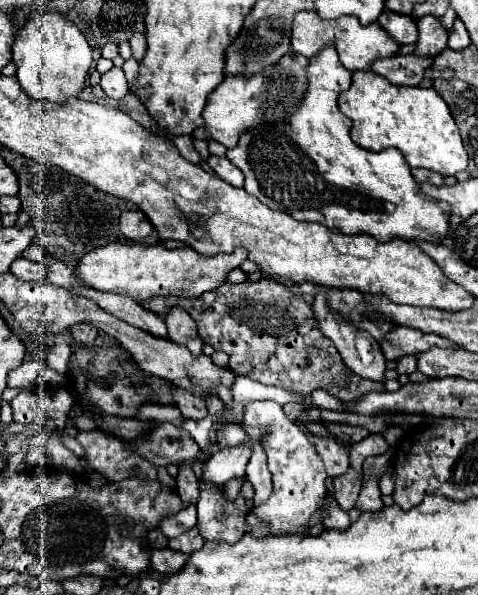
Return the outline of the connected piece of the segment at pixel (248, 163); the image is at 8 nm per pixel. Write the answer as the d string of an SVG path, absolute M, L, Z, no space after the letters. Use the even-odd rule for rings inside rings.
M329 42L315 58L309 58L307 90L303 92L303 100L299 106L295 106L291 116L281 124L263 124L243 132L237 146L227 150L227 158L245 174L245 190L249 194L257 196L273 210L291 214L295 220L321 222L341 230L343 234L369 234L379 242L389 242L393 238L441 242L441 238L447 234L447 220L451 210L447 202L443 206L439 200L425 196L419 190L419 184L413 180L411 168L399 150L387 148L381 152L369 152L351 140L351 122L343 118L337 108L339 94L351 84L351 74L353 72L339 62L335 44Z

